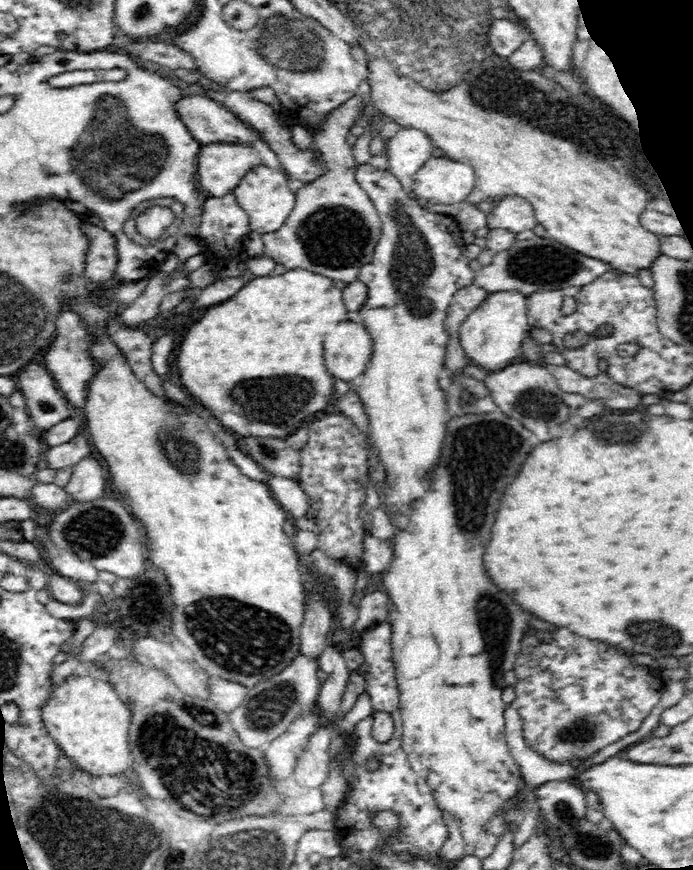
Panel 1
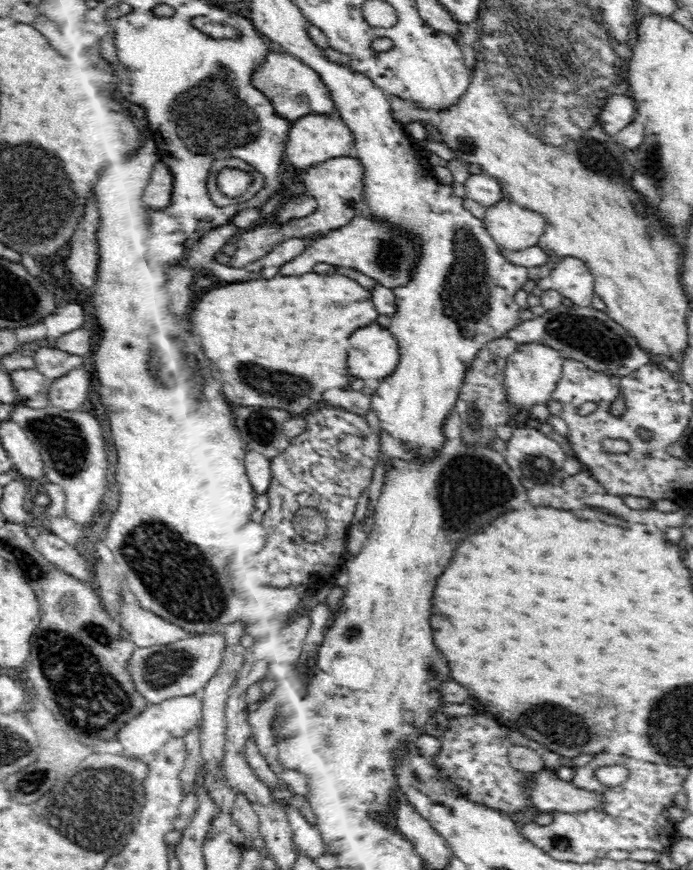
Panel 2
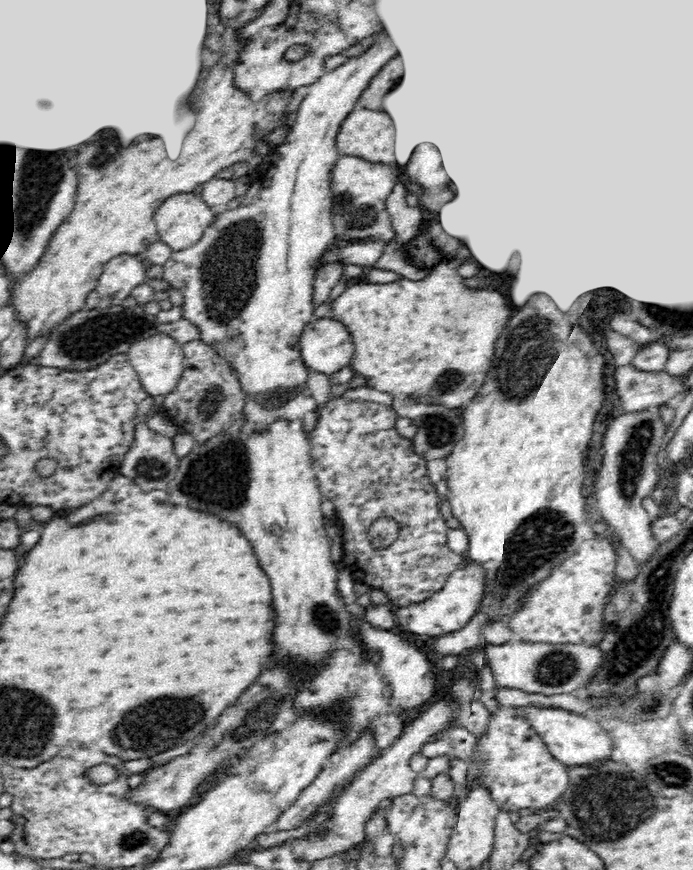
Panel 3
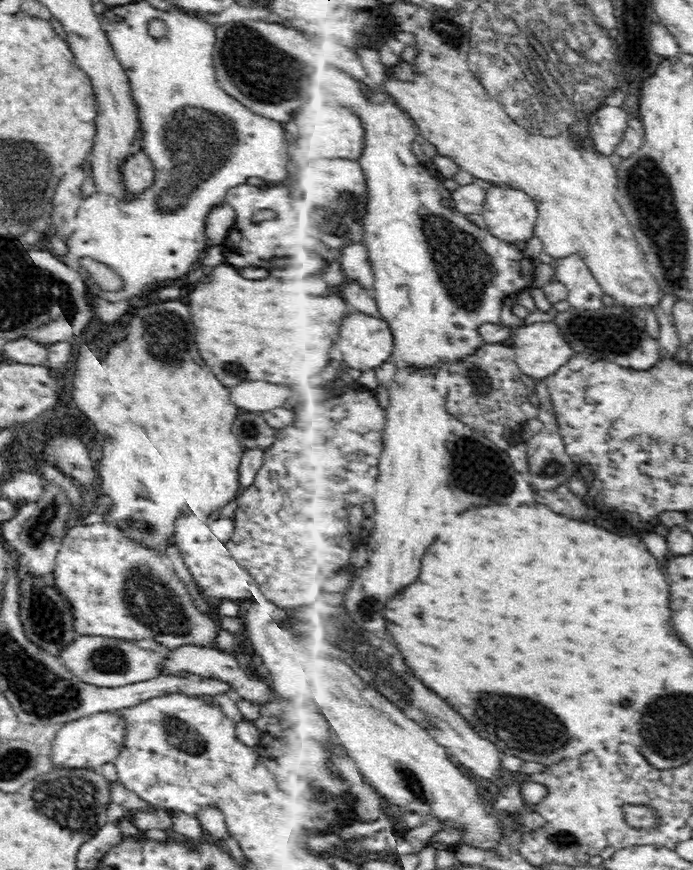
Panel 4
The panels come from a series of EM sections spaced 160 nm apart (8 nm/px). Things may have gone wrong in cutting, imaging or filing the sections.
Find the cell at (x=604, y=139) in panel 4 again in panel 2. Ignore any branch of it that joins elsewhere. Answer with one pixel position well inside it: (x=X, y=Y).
(x=618, y=112)

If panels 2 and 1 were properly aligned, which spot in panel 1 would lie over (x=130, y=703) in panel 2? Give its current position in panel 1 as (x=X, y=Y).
(x=229, y=764)

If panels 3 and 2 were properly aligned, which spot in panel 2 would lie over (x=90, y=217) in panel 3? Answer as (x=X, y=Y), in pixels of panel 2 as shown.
(x=601, y=212)

